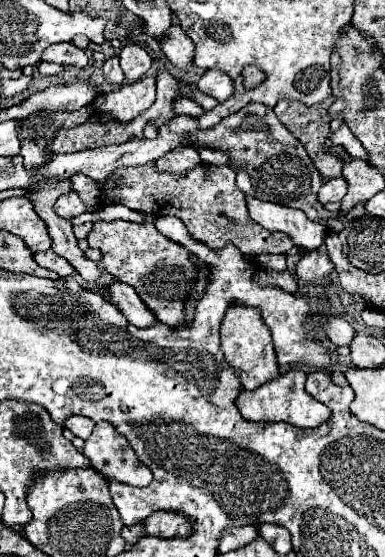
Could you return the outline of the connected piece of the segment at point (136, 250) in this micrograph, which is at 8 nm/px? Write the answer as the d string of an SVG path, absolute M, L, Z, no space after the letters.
M146 212L142 214L142 218L142 224L124 220L96 222L86 240L90 248L100 248L104 268L114 278L130 284L162 324L180 328L184 326L184 298L178 298L174 294L174 288L196 286L200 268L192 262L186 248L174 244L154 228L154 220L158 218L156 214Z

